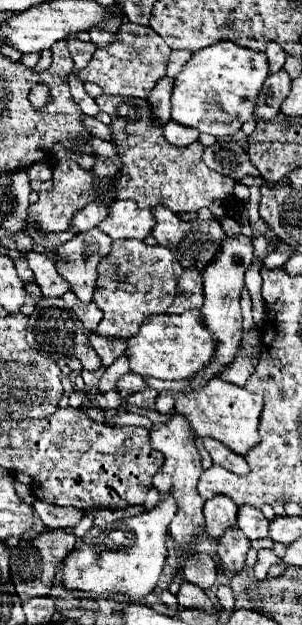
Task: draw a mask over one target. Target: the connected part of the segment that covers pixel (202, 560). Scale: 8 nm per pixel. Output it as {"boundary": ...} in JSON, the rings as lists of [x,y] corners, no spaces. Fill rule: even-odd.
{"boundary":[[[204,553],[188,555],[182,565],[182,571],[186,581],[200,585],[202,589],[212,587],[216,581],[216,563],[210,555],[204,555]]]}

